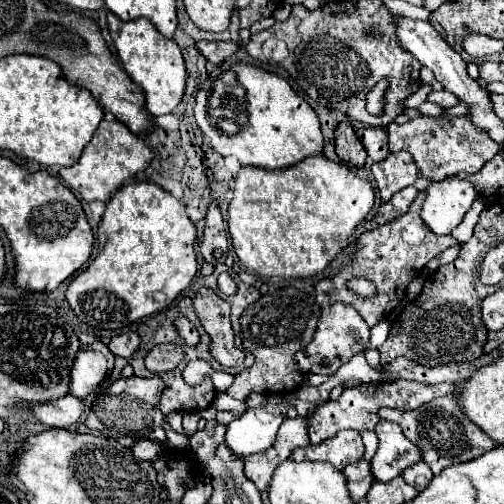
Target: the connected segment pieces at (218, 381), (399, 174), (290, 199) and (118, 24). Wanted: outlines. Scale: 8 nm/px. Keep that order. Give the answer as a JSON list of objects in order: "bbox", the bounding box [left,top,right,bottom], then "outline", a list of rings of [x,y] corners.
[{"bbox":[212,372,234,392],"outline":[[[212,372],[212,382],[214,382],[214,388],[216,392],[224,392],[232,382],[234,382],[234,376],[228,374],[228,372]]]},{"bbox":[370,152,418,202],"outline":[[[392,152],[386,160],[374,162],[370,170],[376,178],[382,202],[390,200],[398,190],[414,184],[414,180],[418,178],[418,168],[408,152]]]},{"bbox":[228,156,374,278],"outline":[[[310,156],[302,164],[282,172],[266,172],[262,168],[242,168],[234,180],[234,198],[228,206],[228,230],[240,266],[264,278],[314,278],[324,272],[350,244],[354,230],[366,220],[374,206],[374,186],[352,172],[348,166],[328,160],[326,156]]]},{"bbox":[106,12,186,116],"outline":[[[106,12],[106,20],[126,74],[132,78],[134,84],[144,90],[146,110],[152,116],[170,114],[180,104],[186,90],[186,68],[178,44],[174,40],[164,38],[146,18],[122,22],[112,12]]]}]

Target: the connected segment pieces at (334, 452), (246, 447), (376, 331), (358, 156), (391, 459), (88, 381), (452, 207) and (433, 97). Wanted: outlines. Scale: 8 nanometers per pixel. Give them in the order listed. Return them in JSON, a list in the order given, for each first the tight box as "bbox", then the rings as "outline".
[{"bbox":[292,430,364,470],"outline":[[[342,430],[336,436],[320,442],[320,444],[308,444],[304,448],[296,448],[292,458],[296,462],[310,460],[310,462],[330,462],[334,468],[342,470],[346,464],[352,464],[360,460],[364,454],[362,436],[358,430]]]},{"bbox":[224,398,290,460],"outline":[[[286,398],[280,406],[266,404],[260,408],[248,408],[240,418],[226,424],[224,442],[228,450],[238,460],[246,460],[248,456],[270,448],[276,440],[282,418],[286,418],[288,404],[290,398]]]},{"bbox":[369,318,392,348],"outline":[[[384,318],[370,330],[370,344],[369,348],[377,348],[382,345],[388,338],[392,327],[392,322],[388,318]]]},{"bbox":[336,120,366,168],"outline":[[[344,120],[336,128],[336,154],[340,160],[344,160],[352,168],[362,168],[366,164],[366,150],[362,142],[358,140],[352,126]]]},{"bbox":[370,422,420,480],"outline":[[[378,422],[376,436],[380,440],[378,450],[370,462],[370,472],[376,480],[392,480],[402,474],[402,468],[420,460],[418,448],[406,440],[400,426],[394,422]]]},{"bbox":[68,342,114,398],"outline":[[[94,342],[90,346],[82,346],[70,370],[68,394],[84,398],[104,380],[104,376],[112,368],[114,368],[114,354],[108,350],[106,344]]]},{"bbox":[420,178,476,234],"outline":[[[446,178],[442,182],[432,182],[426,188],[420,216],[434,234],[450,234],[462,222],[476,196],[468,180]]]},{"bbox":[428,90,459,108],"outline":[[[432,90],[432,92],[428,94],[428,102],[440,104],[440,106],[444,106],[444,108],[450,108],[456,106],[459,100],[454,94],[450,94],[450,92],[446,92],[446,90],[440,90],[440,92],[434,92],[434,90]]]}]

